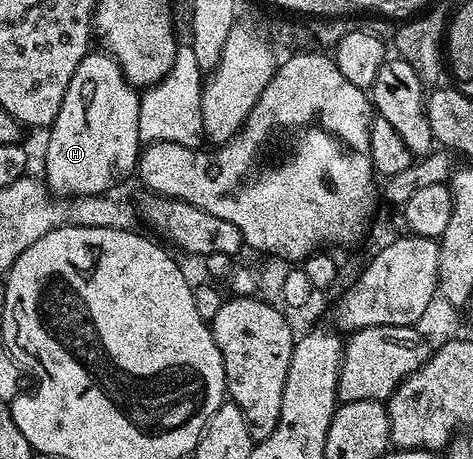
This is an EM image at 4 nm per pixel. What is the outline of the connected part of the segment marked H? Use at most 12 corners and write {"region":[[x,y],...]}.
{"region":[[86,53],[48,135],[44,183],[101,196],[135,175],[140,92]]}

